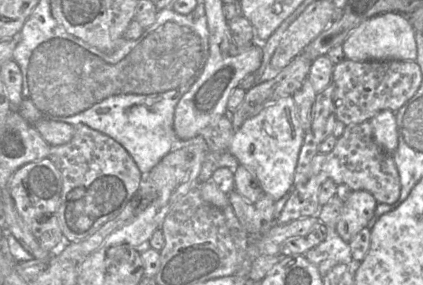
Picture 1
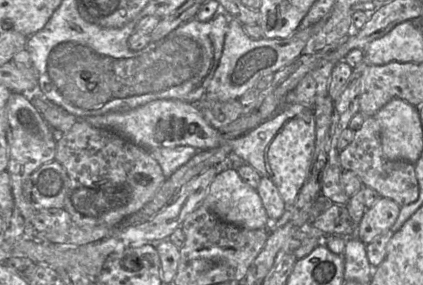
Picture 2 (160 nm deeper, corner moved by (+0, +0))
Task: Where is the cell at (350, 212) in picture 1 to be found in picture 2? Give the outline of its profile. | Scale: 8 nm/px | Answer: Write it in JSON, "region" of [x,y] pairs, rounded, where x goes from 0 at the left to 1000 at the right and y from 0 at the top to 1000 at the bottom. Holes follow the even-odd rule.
{"region":[[[898,695],[856,758],[837,832],[870,856],[922,804],[936,779],[948,723],[920,695]]]}

